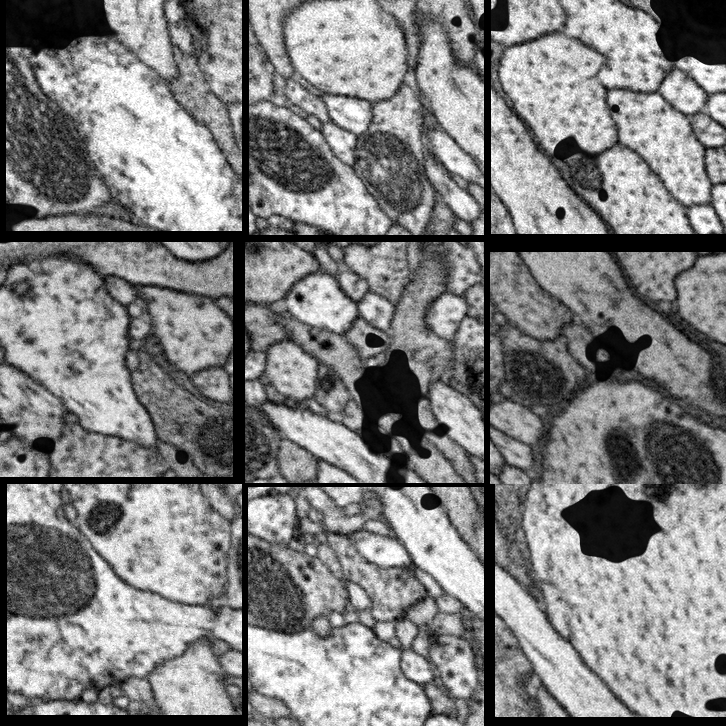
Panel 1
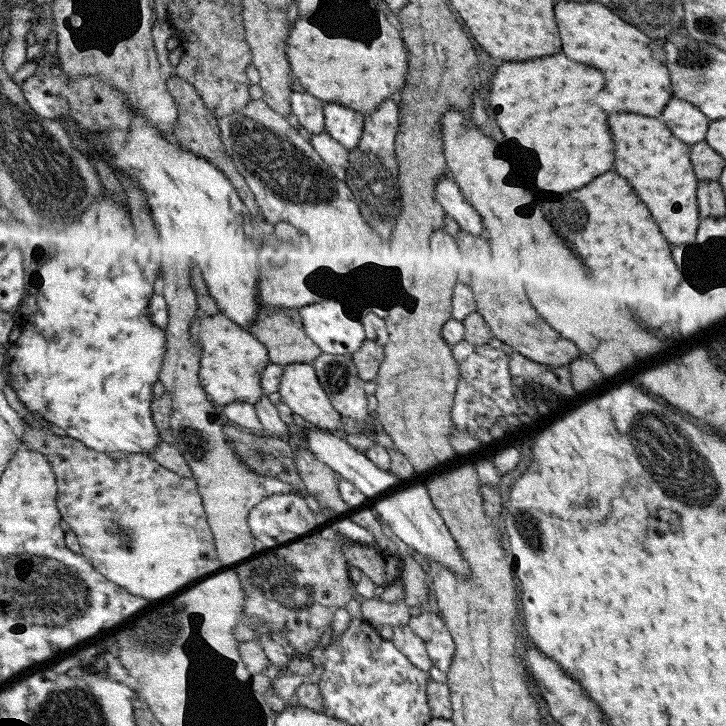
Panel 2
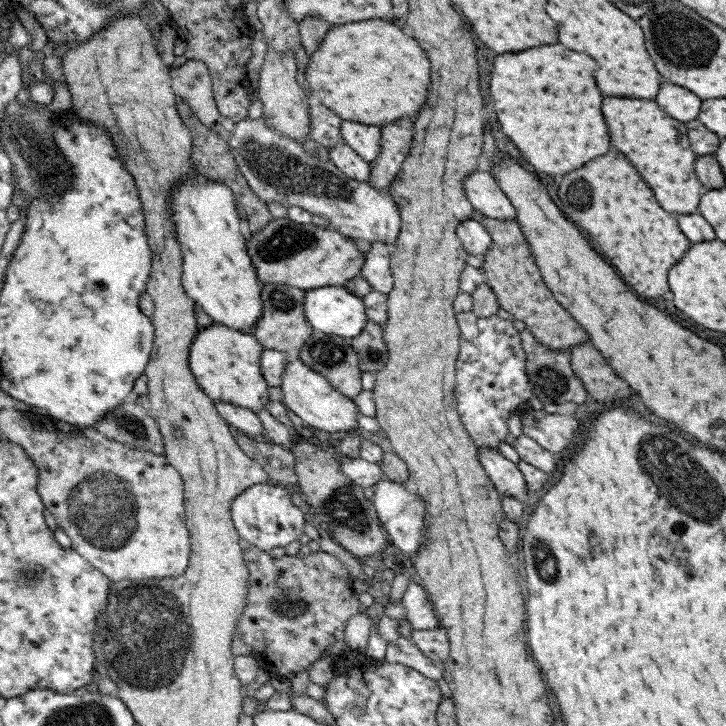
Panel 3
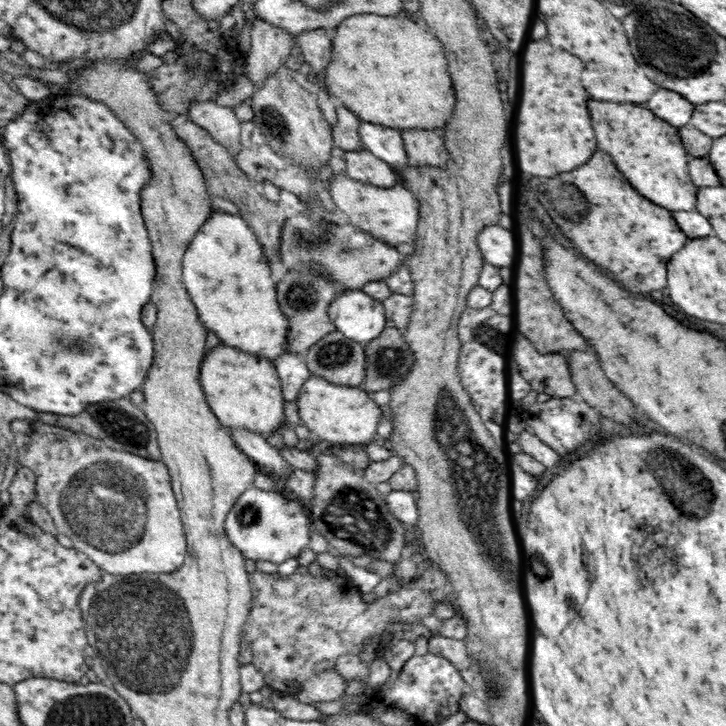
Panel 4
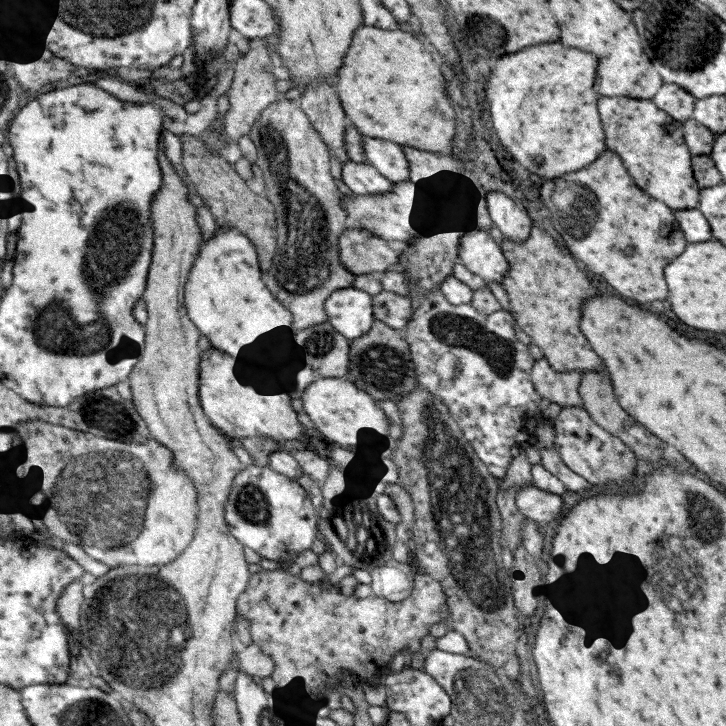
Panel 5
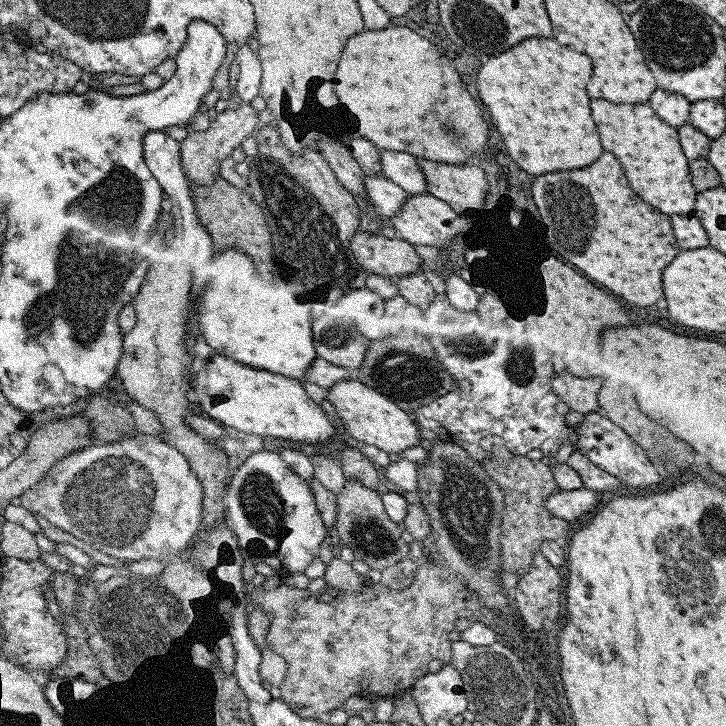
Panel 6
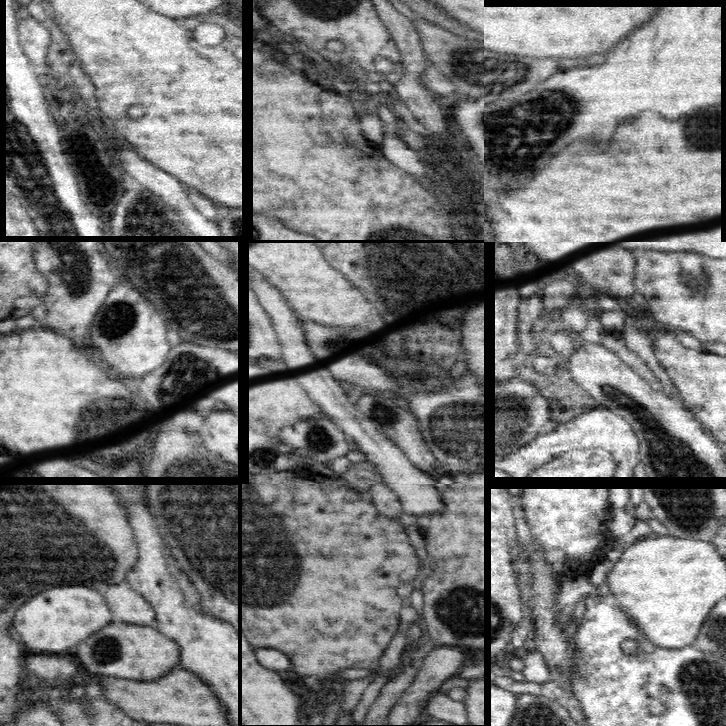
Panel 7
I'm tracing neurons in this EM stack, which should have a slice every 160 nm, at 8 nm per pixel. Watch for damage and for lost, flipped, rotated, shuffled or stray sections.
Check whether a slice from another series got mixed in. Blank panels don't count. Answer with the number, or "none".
7

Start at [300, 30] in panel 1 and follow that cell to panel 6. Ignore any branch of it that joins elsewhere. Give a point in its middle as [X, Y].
[397, 91]

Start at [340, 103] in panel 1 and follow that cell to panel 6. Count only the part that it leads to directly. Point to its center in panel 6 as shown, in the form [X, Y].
[401, 169]

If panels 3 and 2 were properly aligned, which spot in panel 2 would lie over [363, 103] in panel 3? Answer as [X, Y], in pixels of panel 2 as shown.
[356, 98]

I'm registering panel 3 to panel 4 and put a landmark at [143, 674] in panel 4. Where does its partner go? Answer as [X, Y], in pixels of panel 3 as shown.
[142, 674]

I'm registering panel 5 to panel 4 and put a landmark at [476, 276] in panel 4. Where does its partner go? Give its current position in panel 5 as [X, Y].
[456, 275]

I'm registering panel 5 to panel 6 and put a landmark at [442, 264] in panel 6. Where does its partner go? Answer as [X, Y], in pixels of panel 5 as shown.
[435, 260]

